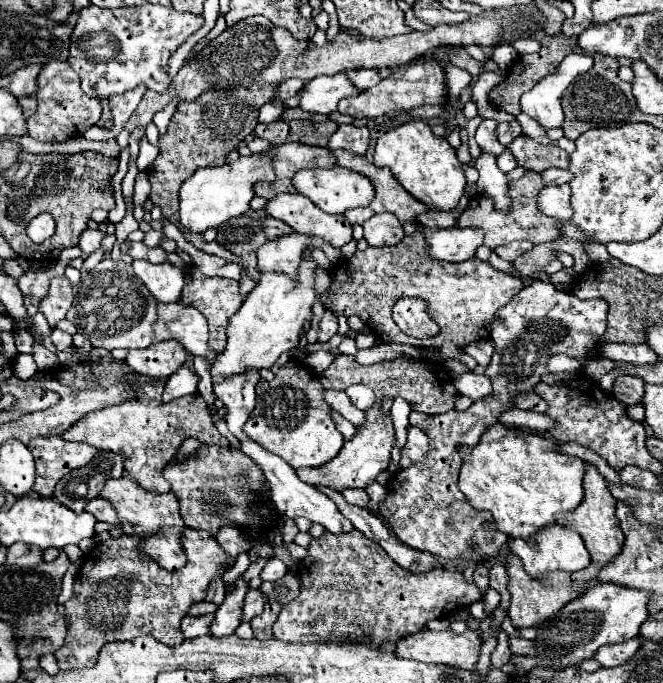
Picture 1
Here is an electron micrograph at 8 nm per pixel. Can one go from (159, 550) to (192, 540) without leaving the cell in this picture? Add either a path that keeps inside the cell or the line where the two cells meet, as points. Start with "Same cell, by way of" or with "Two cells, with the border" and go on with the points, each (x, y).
Two cells, with the border (186, 563), (187, 558), (185, 555), (183, 544), (181, 543), (181, 533), (186, 528)

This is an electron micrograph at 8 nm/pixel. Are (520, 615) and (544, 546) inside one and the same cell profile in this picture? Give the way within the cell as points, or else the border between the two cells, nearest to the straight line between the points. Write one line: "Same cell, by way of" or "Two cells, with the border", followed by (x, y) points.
Two cells, with the border (509, 551), (521, 559), (523, 569), (534, 578), (540, 579), (544, 574), (549, 574), (551, 571), (566, 571), (571, 574)

